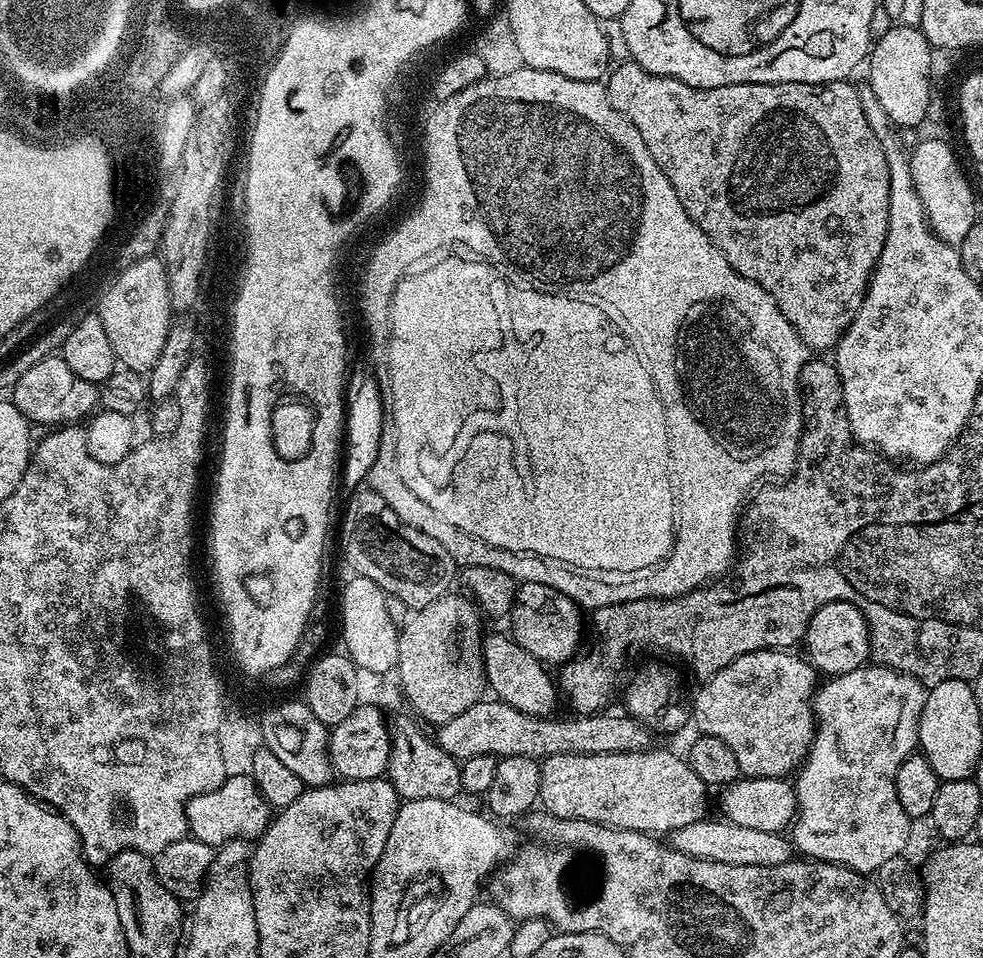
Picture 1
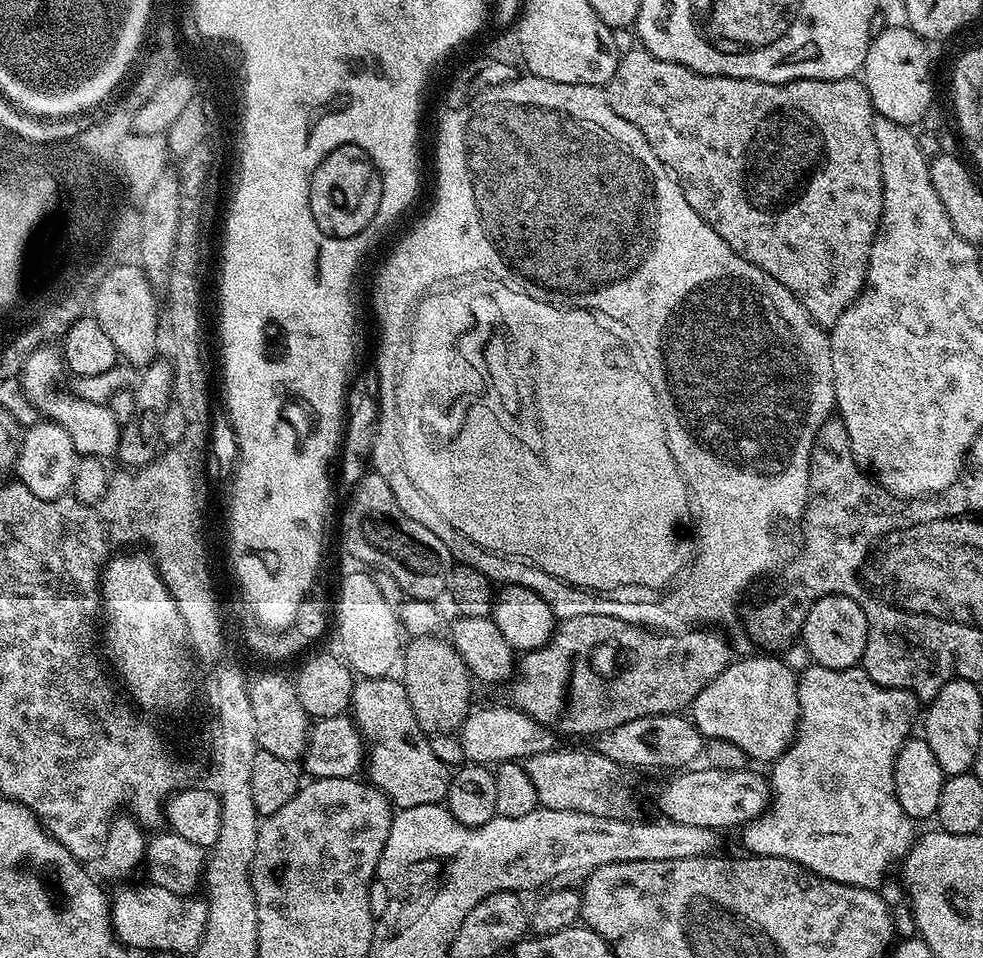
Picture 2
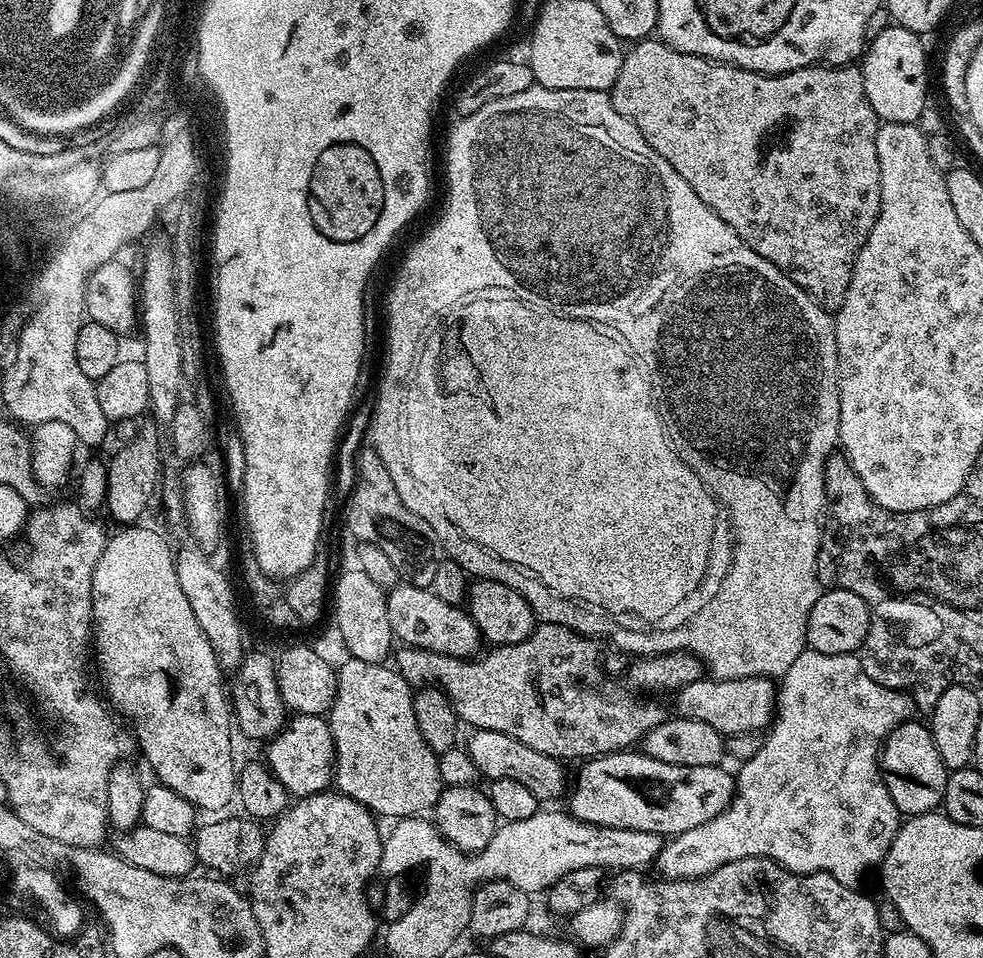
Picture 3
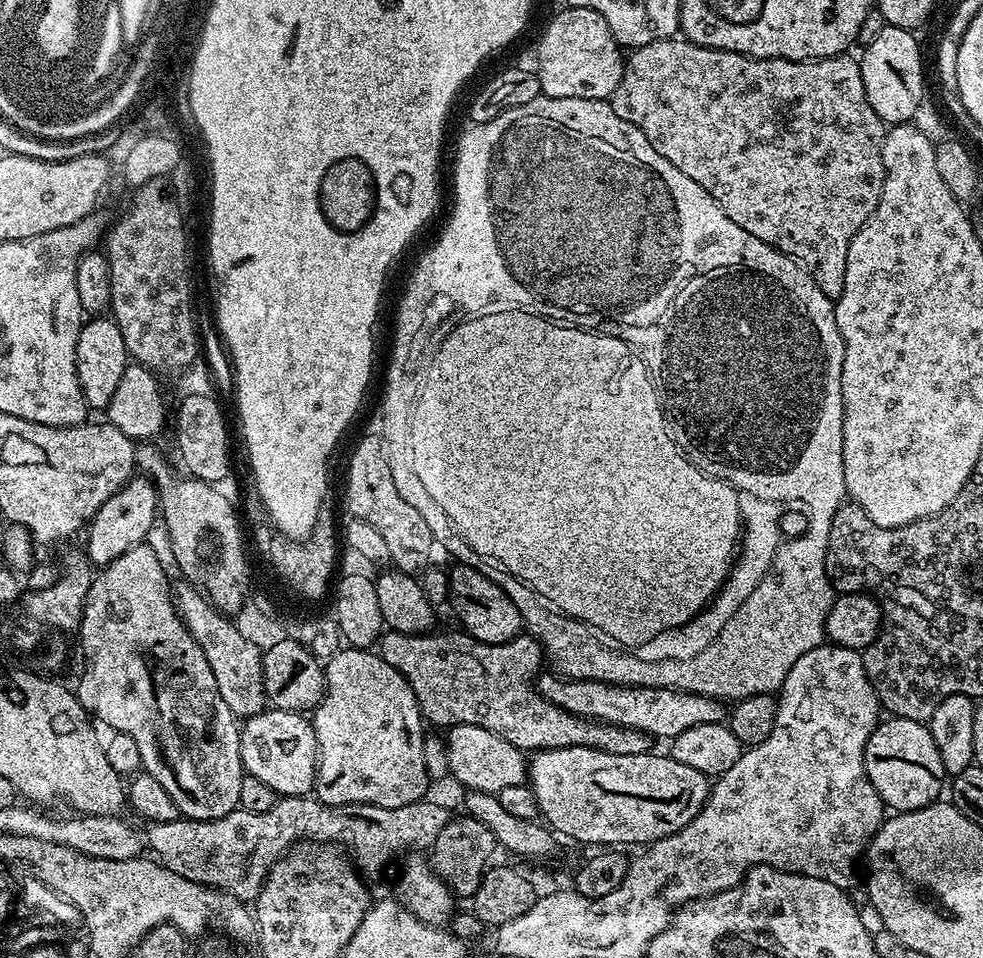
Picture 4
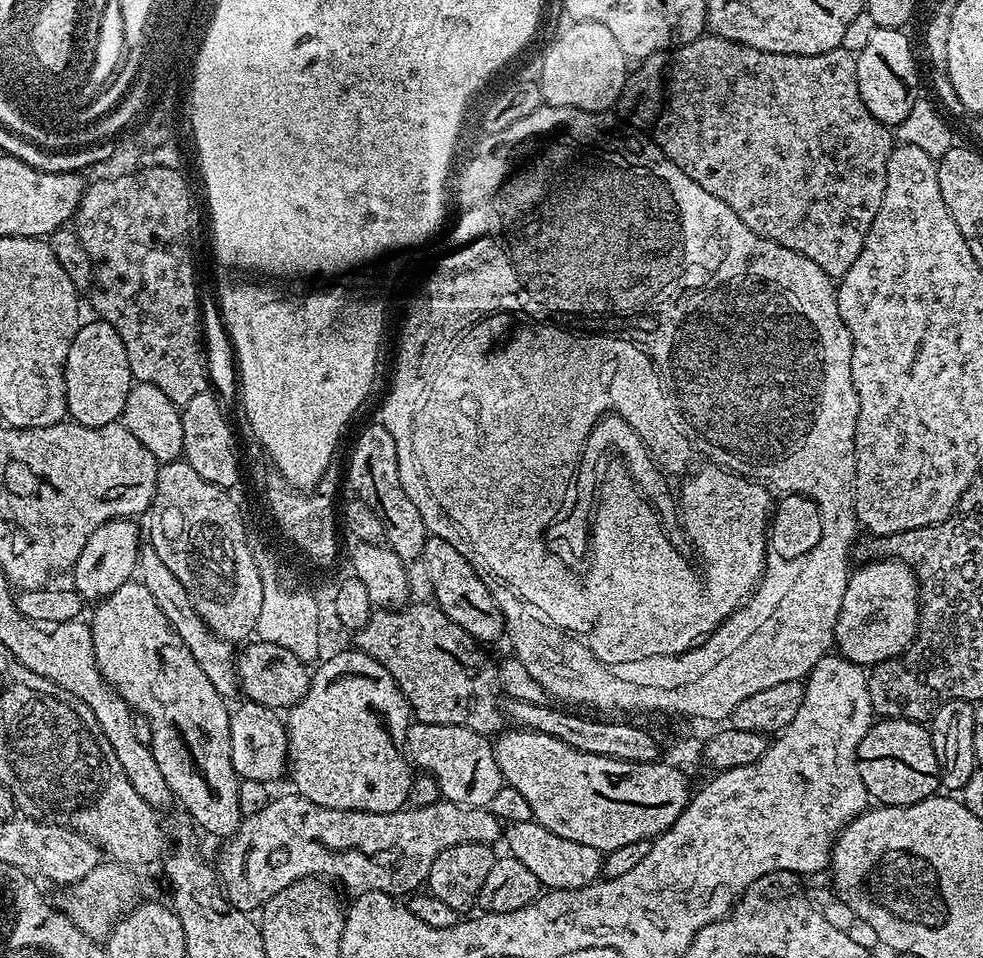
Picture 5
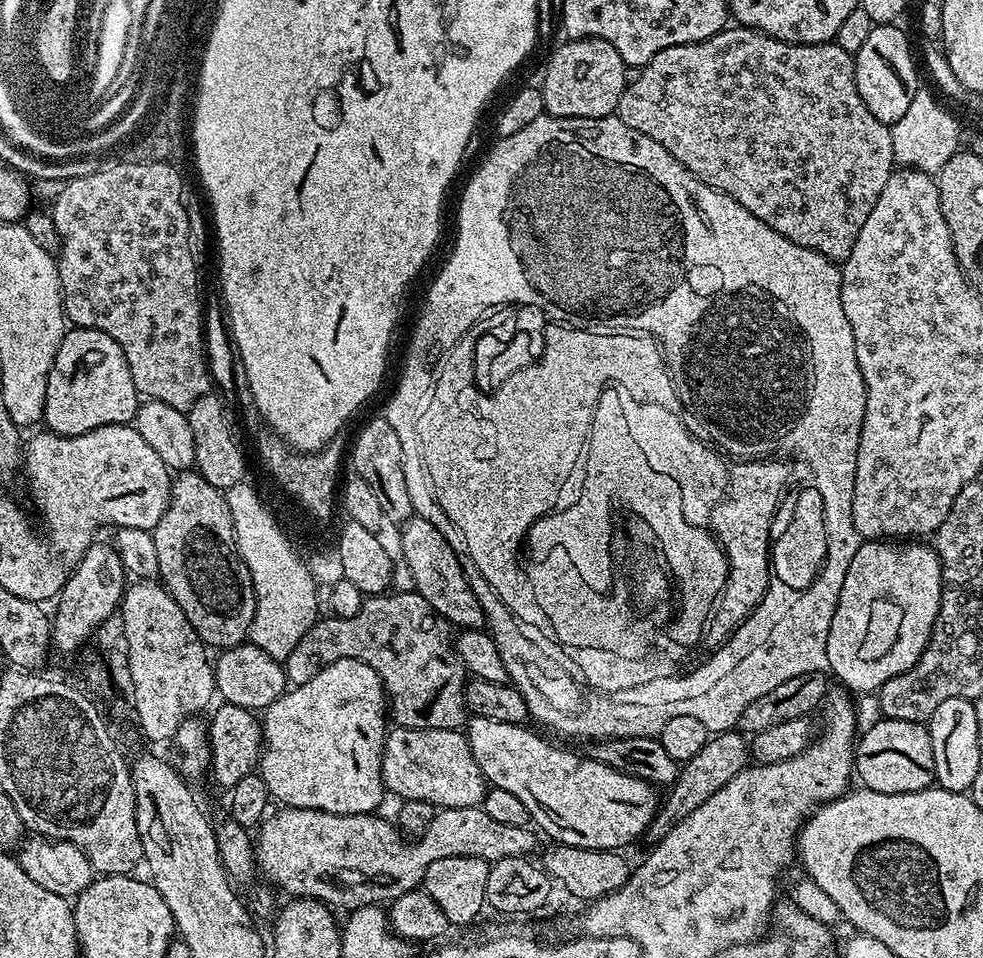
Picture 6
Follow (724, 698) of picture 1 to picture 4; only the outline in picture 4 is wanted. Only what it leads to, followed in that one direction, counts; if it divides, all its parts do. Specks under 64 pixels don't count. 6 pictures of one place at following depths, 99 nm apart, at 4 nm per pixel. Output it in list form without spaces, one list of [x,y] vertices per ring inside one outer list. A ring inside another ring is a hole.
[[[547,674],[540,680],[539,691],[544,699],[554,706],[593,722],[617,724],[619,728],[633,728],[649,737],[668,736],[674,738],[682,730],[699,724],[723,724],[726,708],[714,696],[699,696],[698,693],[677,691],[671,686],[662,688],[629,687],[623,684],[604,683],[593,680],[563,680],[560,674]]]

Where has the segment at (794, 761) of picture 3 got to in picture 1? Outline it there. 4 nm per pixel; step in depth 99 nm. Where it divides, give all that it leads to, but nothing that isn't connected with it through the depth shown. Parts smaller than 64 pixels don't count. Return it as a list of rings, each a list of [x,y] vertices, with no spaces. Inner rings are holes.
[[[865,666],[850,674],[825,679],[816,689],[816,736],[808,757],[794,776],[796,818],[790,839],[801,857],[841,864],[855,872],[876,874],[885,863],[904,852],[912,836],[913,821],[898,802],[898,766],[918,748],[918,722],[928,697],[925,685],[883,666]]]

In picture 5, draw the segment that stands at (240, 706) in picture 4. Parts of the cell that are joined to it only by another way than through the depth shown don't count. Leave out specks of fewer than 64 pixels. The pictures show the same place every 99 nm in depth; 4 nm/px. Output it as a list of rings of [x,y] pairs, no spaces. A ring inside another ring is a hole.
[[[150,546],[141,547],[136,559],[136,571],[139,583],[144,584],[146,590],[150,590],[154,602],[158,602],[158,610],[162,610],[162,614],[166,614],[168,625],[176,631],[178,638],[182,638],[186,650],[190,650],[190,654],[198,662],[202,674],[206,674],[206,678],[210,678],[210,686],[214,686],[214,690],[218,690],[218,694],[222,697],[231,698],[232,695],[237,695],[237,649],[227,640],[223,640],[222,637],[216,636],[212,632],[210,626],[203,621],[198,610],[193,606],[190,594],[183,588],[182,583],[178,582],[173,571],[158,558],[156,550]]]

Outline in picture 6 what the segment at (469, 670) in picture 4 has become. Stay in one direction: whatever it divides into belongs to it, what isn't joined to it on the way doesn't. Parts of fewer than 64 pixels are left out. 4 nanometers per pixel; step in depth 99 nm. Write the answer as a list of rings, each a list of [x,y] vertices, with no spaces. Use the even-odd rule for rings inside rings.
[[[389,591],[379,596],[369,596],[363,601],[358,614],[350,618],[329,615],[329,620],[317,619],[304,637],[290,650],[288,659],[283,661],[284,674],[289,685],[305,684],[330,662],[354,658],[366,662],[384,681],[384,691],[390,701],[390,716],[401,728],[455,728],[463,729],[466,724],[464,707],[464,686],[466,673],[464,664],[458,658],[454,643],[454,632],[444,620],[422,598],[414,592]]]

